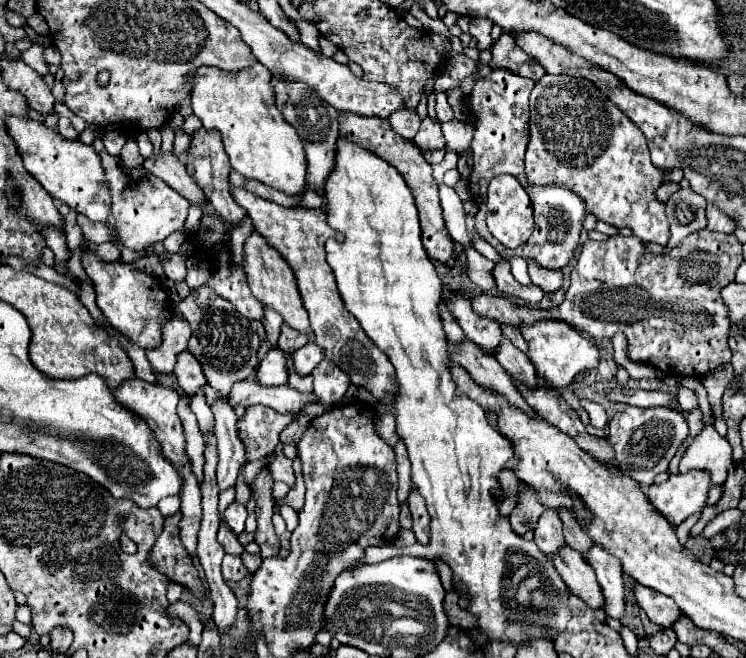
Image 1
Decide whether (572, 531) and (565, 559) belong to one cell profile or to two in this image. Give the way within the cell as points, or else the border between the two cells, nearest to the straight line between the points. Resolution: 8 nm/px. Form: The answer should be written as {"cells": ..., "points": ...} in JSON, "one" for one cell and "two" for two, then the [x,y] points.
{"cells":"two","points":[[566,544],[569,545],[572,549],[579,551],[584,556]]}

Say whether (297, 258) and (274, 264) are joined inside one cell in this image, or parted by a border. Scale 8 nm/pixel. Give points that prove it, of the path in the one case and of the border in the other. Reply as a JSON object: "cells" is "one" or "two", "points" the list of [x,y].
{"cells":"two","points":[[255,231],[258,231],[267,240],[267,243],[285,258],[285,261],[293,269],[298,281],[303,305],[309,316],[312,334]]}

